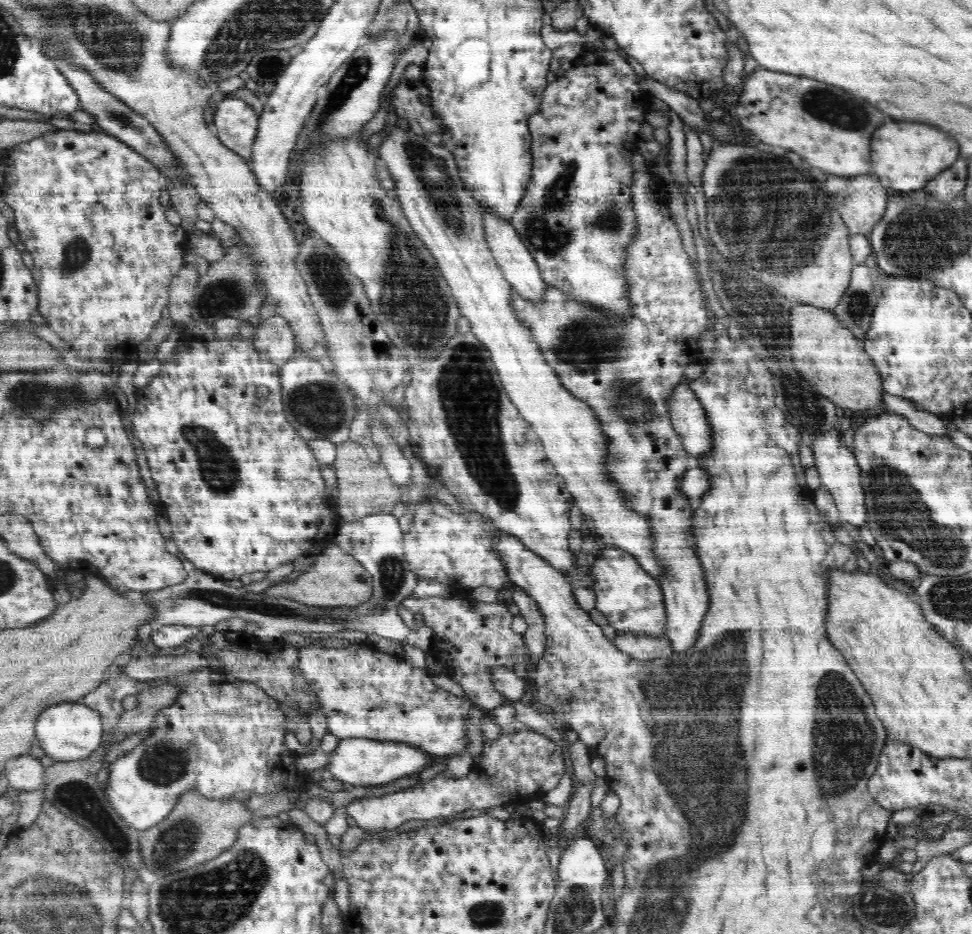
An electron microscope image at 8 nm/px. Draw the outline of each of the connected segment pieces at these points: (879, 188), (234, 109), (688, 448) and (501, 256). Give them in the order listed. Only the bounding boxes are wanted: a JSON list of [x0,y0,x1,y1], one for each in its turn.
[[825,174,891,234],[213,98,259,163],[668,382,714,460],[482,212,547,302]]

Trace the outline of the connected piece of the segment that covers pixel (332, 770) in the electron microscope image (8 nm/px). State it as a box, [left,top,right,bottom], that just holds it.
[325,738,430,787]

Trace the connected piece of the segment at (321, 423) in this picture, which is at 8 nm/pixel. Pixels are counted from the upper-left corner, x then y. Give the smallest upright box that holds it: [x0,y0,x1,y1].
[279,352,361,446]

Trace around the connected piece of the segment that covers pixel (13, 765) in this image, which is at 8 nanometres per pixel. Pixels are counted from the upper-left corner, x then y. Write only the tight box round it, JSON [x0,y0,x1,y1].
[6,756,45,791]

